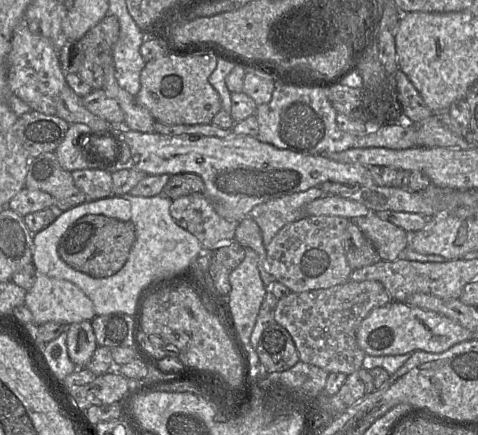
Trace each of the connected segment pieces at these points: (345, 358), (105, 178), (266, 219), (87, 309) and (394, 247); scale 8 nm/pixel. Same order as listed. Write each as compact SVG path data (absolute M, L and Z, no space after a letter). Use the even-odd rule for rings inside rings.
M348 280L330 288L290 292L278 300L274 318L291 335L300 361L318 366L328 373L340 372L348 376L362 368L366 355L356 339L359 325L373 309L390 301L391 297L381 282Z
M76 170L71 172L75 185L85 193L87 201L113 195L112 173L106 170Z
M316 186L256 205L250 211L249 217L259 226L264 246L266 247L286 224L306 216L305 206L323 195L323 190Z
M37 270L36 281L26 292L24 305L31 311L35 326L46 322L70 325L96 317L92 301L79 287Z
M375 212L349 220L353 221L370 240L381 260L395 261L402 258L402 252L407 247L406 231L380 219Z

